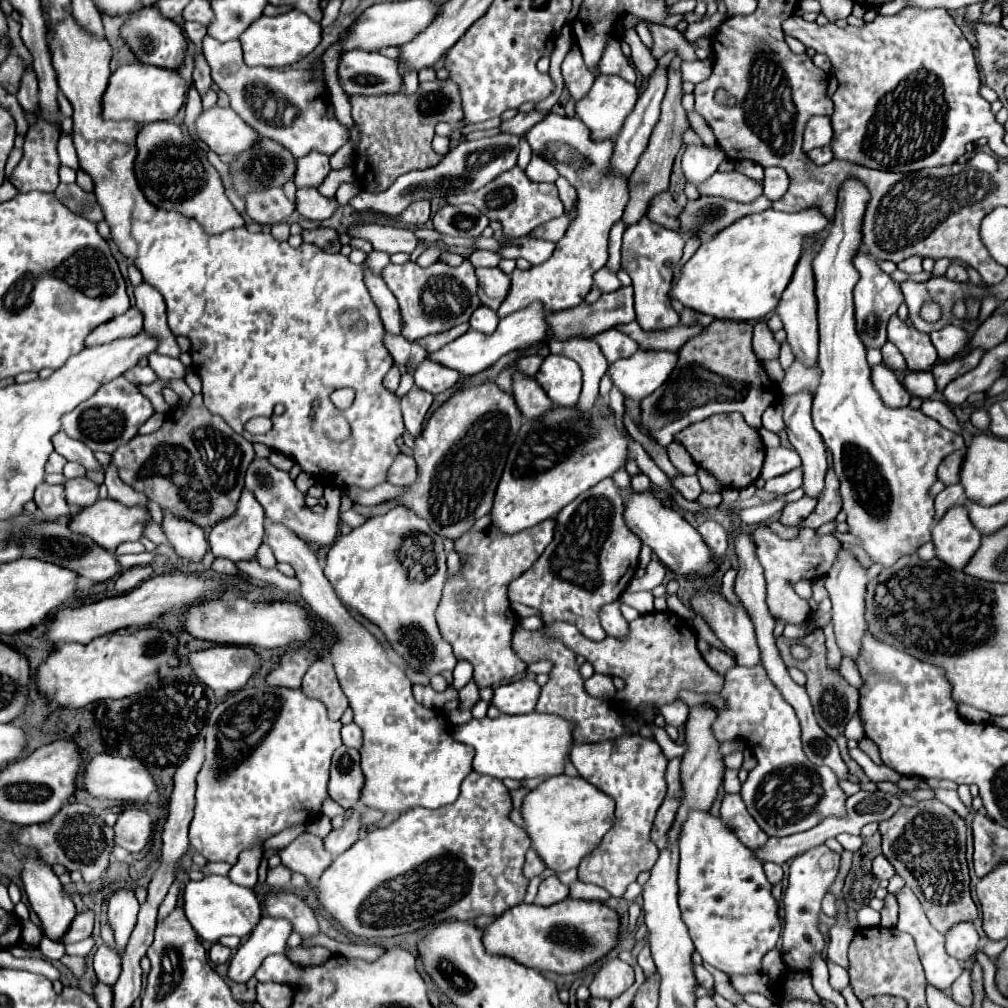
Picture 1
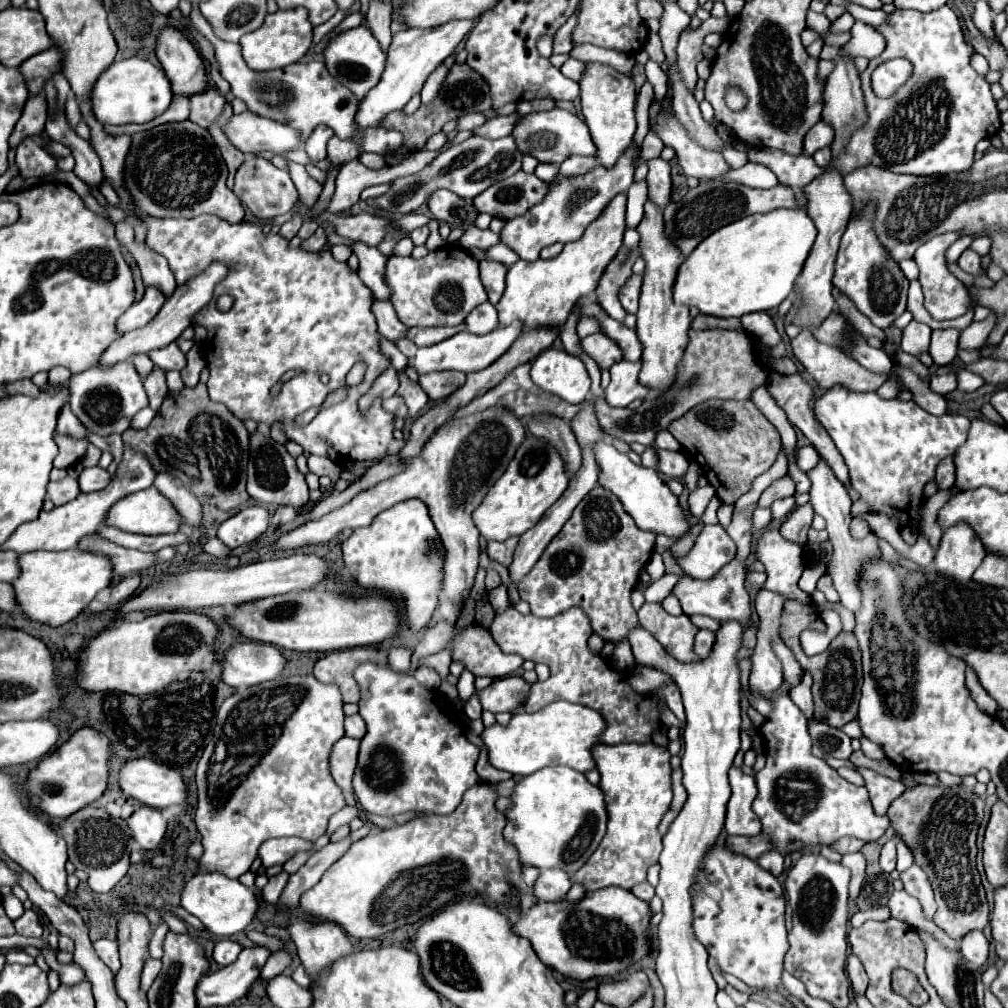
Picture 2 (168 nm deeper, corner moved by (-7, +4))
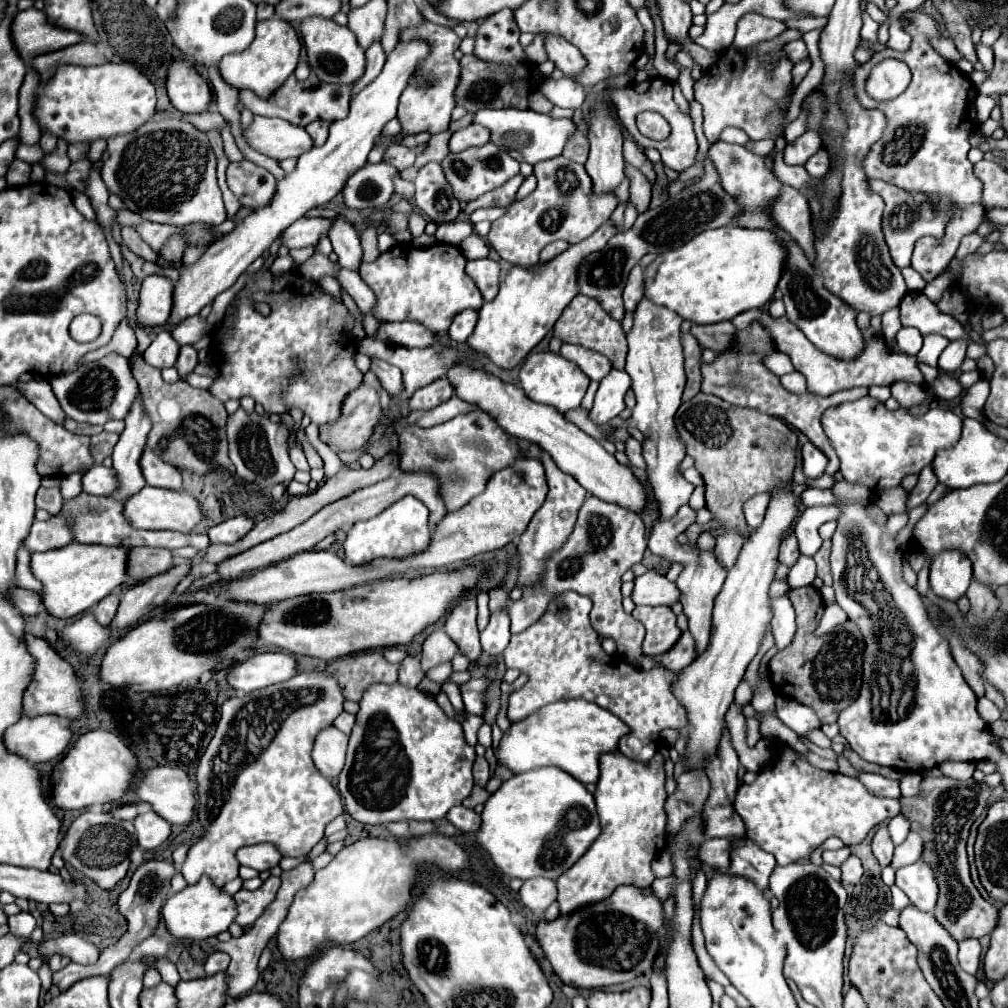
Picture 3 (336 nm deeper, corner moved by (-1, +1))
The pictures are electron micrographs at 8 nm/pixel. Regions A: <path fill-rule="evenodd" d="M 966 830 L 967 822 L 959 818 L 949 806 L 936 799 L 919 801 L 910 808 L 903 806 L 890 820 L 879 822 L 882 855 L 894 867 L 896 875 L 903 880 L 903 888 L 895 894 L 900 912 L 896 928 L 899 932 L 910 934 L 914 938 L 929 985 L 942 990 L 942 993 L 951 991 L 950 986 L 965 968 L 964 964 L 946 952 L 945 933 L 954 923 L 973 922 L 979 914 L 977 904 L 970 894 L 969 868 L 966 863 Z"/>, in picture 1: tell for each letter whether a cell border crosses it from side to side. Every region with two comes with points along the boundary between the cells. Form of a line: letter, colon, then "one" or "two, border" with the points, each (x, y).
A: two, border (903, 885), (918, 900), (927, 919), (944, 935)

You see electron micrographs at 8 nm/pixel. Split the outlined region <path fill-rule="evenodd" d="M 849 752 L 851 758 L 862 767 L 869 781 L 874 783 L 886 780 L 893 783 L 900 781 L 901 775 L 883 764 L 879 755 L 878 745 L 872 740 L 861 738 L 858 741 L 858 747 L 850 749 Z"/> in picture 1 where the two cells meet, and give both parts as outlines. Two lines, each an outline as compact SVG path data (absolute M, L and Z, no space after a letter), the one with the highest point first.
M861 738L861 740L858 741L858 747L862 752L866 753L876 765L882 765L883 762L879 755L878 745L876 745L875 742L872 742L872 740L868 738Z
M859 747L852 748L849 752L851 758L854 759L860 767L862 767L862 770L866 773L866 777L869 781L874 783L886 780L893 783L898 783L900 781L901 775L898 774L898 772L888 768L888 766L883 763L882 765L876 765L866 753L860 750Z

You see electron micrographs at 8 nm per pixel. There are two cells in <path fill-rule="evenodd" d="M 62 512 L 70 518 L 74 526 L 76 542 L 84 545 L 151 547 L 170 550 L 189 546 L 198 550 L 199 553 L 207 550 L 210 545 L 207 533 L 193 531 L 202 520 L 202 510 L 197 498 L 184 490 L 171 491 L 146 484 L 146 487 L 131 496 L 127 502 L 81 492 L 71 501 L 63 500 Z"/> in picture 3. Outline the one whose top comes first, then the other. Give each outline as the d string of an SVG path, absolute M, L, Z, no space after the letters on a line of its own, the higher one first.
M146 484L139 493L135 493L130 500L124 502L123 515L130 522L133 529L139 530L172 530L181 533L189 533L194 530L200 520L202 520L202 510L194 495L190 495L184 490L171 491L159 487L150 487Z
M81 492L78 497L71 499L71 501L63 500L62 512L70 518L74 526L76 542L84 545L106 545L125 548L151 547L170 550L189 546L198 550L199 553L207 550L207 547L210 545L207 533L133 529L130 522L123 515L123 506L124 502L122 501L115 501L114 499L106 498L106 496L97 497Z

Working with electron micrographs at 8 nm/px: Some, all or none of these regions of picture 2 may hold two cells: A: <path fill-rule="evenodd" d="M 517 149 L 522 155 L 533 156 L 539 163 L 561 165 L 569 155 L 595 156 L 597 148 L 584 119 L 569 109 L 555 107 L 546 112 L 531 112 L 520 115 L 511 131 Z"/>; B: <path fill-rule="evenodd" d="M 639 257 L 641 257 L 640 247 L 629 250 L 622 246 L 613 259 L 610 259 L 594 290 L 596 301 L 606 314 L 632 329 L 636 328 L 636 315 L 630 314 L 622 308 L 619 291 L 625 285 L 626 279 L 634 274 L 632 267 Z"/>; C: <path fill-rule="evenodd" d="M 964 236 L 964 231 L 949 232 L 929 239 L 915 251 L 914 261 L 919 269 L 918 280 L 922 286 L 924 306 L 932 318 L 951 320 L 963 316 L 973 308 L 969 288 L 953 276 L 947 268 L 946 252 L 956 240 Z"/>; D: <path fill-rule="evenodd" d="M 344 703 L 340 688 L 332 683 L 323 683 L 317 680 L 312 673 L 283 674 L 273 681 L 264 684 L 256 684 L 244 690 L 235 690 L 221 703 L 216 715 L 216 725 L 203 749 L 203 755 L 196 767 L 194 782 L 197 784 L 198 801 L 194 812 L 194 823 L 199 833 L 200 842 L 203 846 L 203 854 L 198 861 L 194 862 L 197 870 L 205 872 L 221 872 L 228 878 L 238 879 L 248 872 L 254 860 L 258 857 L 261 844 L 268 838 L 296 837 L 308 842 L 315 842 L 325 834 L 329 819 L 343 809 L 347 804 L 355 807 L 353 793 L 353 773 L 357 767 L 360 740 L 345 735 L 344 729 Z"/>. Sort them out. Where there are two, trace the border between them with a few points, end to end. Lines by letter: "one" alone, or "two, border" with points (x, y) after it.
A: one
B: one
C: one
D: two, border (344, 735), (339, 737), (330, 747), (328, 769), (333, 781), (343, 792), (347, 803)

